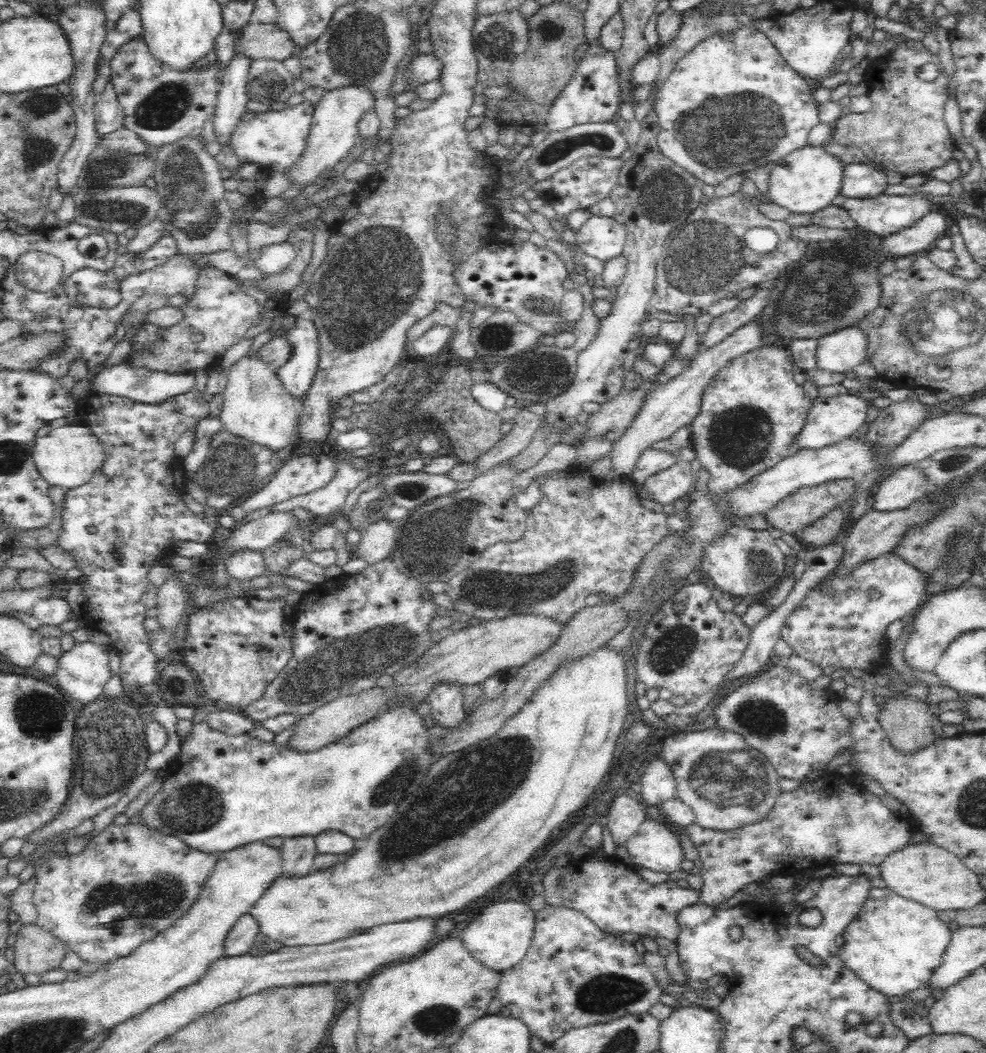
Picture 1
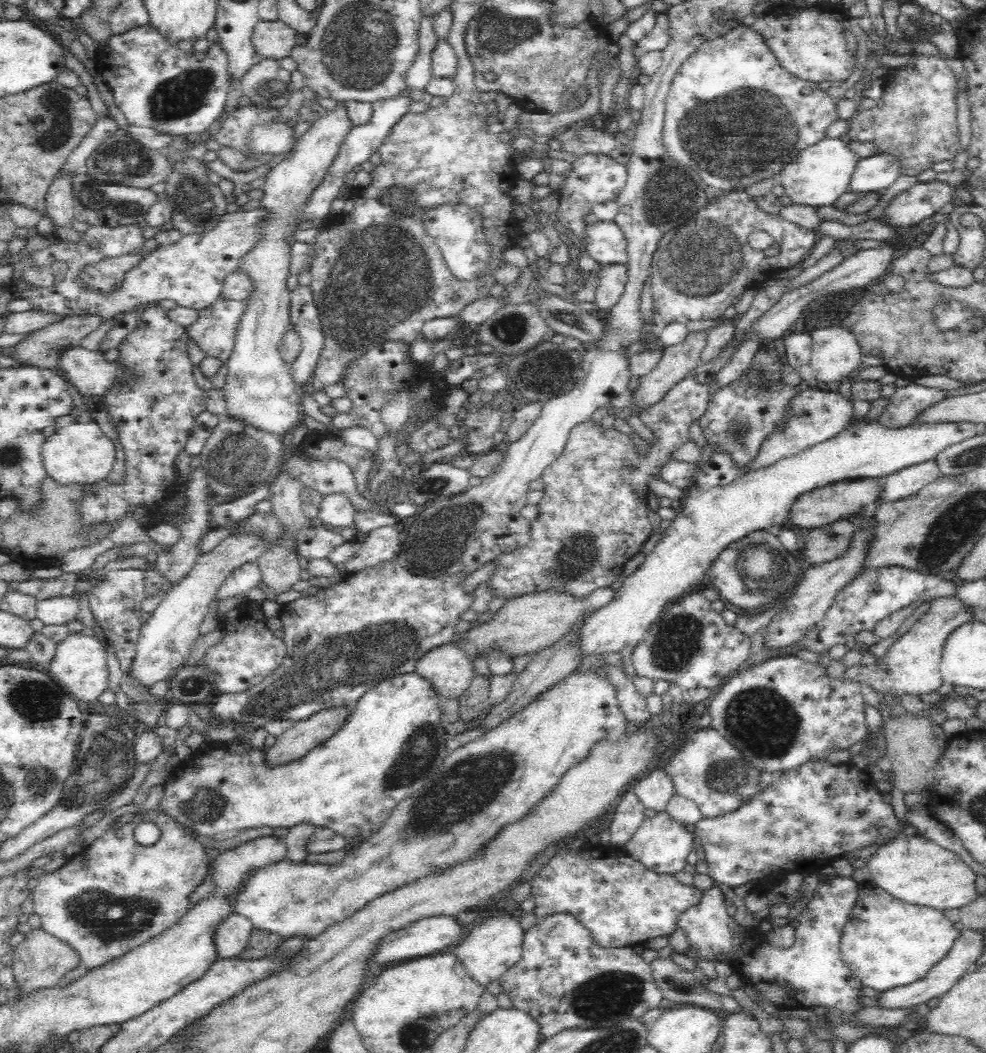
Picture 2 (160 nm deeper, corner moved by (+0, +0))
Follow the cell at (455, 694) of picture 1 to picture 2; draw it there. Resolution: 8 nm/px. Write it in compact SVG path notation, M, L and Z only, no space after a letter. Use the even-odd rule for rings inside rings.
M453 641L424 654L415 672L432 683L442 699L459 698L476 676L473 660Z

